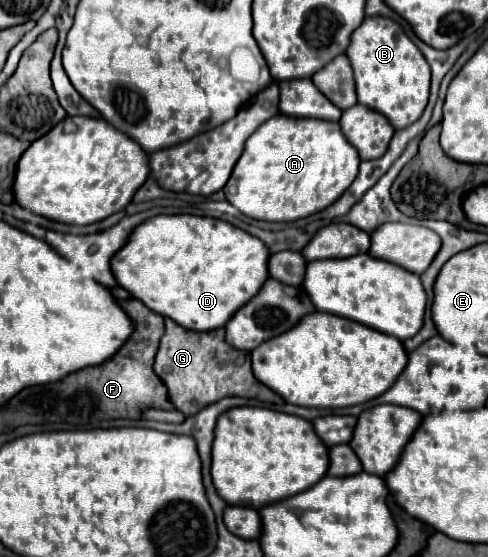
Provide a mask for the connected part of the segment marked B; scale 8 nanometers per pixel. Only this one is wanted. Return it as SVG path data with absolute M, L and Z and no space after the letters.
M367 16L353 32L347 48L357 84L357 100L389 118L395 130L413 124L425 110L429 98L429 64L403 28L385 16Z

